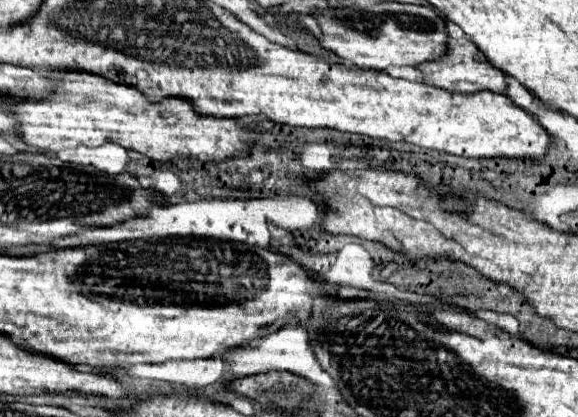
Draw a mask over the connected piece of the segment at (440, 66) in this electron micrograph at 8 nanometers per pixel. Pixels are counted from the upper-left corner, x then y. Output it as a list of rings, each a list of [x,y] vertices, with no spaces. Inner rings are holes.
[[[450,36],[446,42],[446,54],[432,62],[422,62],[416,66],[424,78],[424,84],[448,90],[448,92],[462,92],[462,94],[474,94],[474,92],[504,92],[504,72],[500,72],[496,66],[492,66],[486,56],[468,40],[468,36],[454,38]]]

